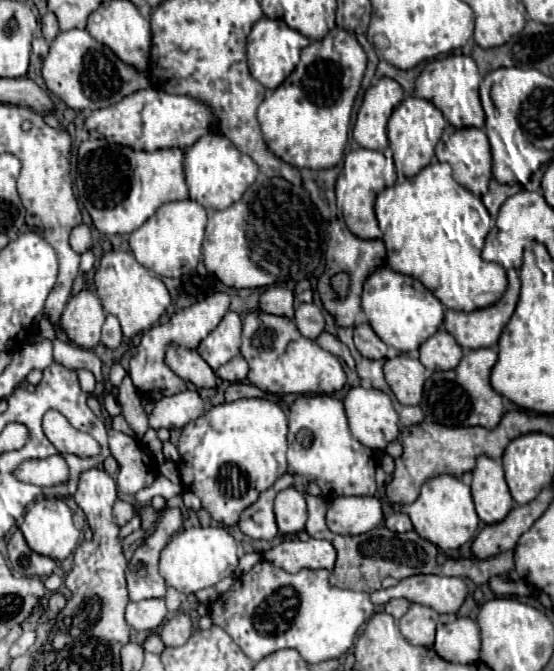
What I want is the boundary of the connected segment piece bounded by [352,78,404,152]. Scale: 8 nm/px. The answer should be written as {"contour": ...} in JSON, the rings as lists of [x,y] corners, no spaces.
{"contour":[[[382,78],[378,84],[370,86],[364,94],[364,102],[358,112],[358,120],[354,124],[354,140],[362,148],[380,150],[388,148],[386,122],[392,110],[404,100],[404,90],[392,78]]]}

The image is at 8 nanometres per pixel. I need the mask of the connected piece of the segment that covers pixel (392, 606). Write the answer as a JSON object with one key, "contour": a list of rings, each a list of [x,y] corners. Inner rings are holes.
{"contour":[[[404,598],[390,600],[390,602],[386,604],[386,612],[388,612],[388,614],[392,614],[392,616],[398,620],[398,618],[402,618],[402,614],[408,610],[408,606],[410,606],[410,602],[408,602],[408,600],[404,600]]]}

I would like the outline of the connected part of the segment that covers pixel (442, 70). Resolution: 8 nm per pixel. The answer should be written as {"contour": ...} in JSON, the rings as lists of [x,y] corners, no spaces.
{"contour":[[[456,52],[446,58],[430,60],[424,66],[422,74],[416,78],[416,96],[430,100],[446,116],[446,120],[456,128],[464,128],[464,126],[484,128],[484,110],[478,96],[480,80],[482,76],[476,68],[476,62],[470,56]]]}

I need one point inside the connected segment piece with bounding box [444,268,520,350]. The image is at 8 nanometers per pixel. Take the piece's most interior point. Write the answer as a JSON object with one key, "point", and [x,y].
{"point":[480,329]}

